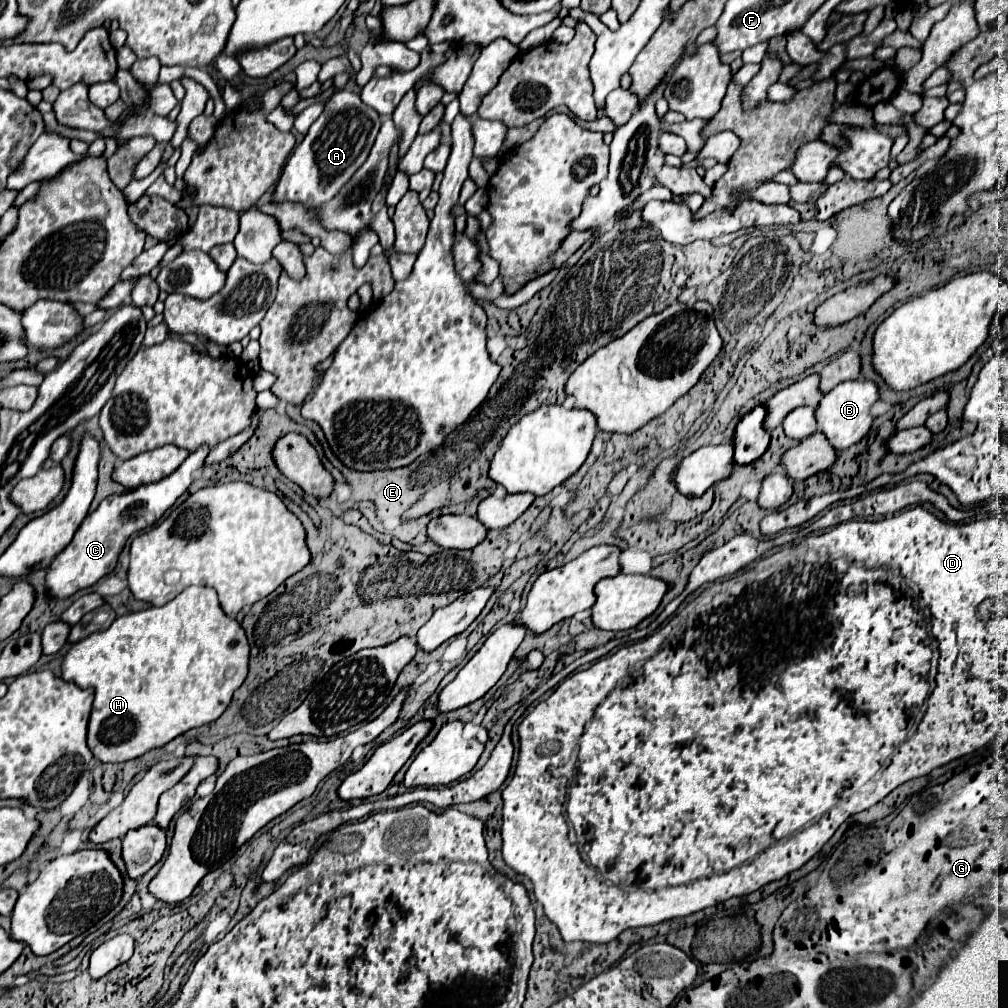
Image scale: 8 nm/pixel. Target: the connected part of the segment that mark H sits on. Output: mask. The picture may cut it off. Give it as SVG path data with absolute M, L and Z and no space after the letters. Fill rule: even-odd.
M188 586L164 606L118 616L108 630L92 632L72 644L62 660L60 678L80 688L94 686L96 698L88 720L88 748L100 762L126 762L168 744L190 728L220 718L234 690L246 678L248 654L250 646L244 628L222 612L216 592L204 586Z

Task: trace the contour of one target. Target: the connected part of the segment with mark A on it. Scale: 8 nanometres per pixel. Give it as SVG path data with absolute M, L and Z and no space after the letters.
M338 90L328 102L320 118L310 126L308 134L290 154L286 168L280 176L274 202L298 202L316 206L332 200L336 192L350 180L350 176L364 164L370 148L380 130L380 116L374 108L366 106L358 94Z

